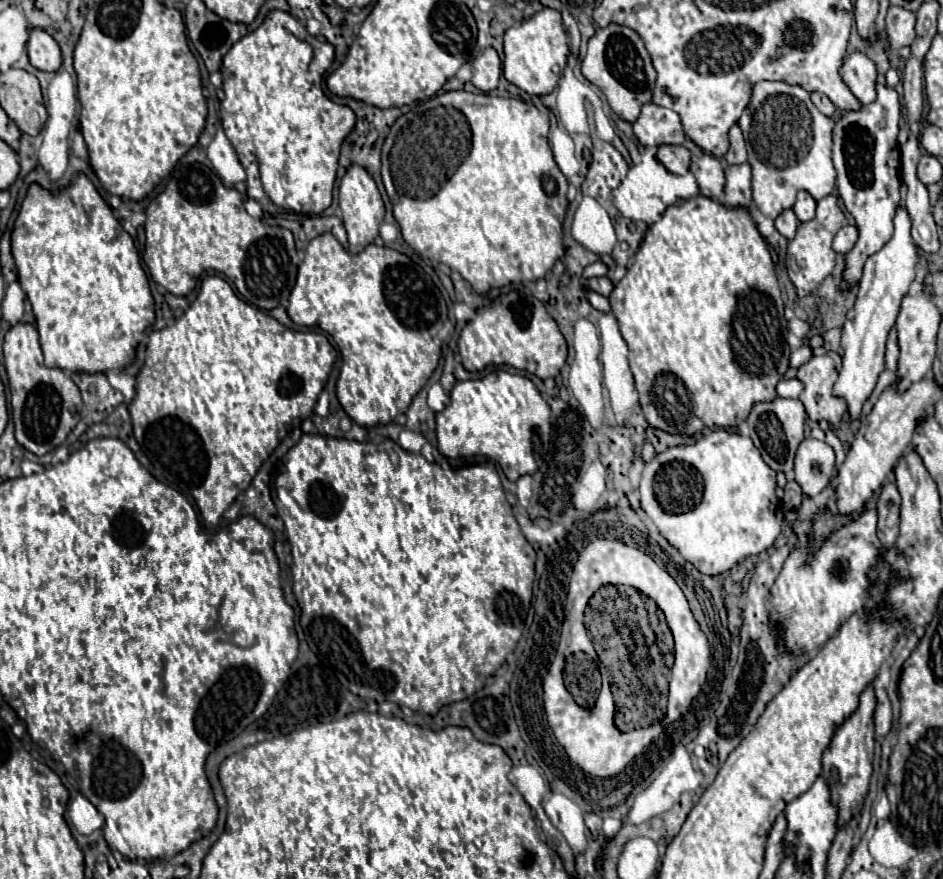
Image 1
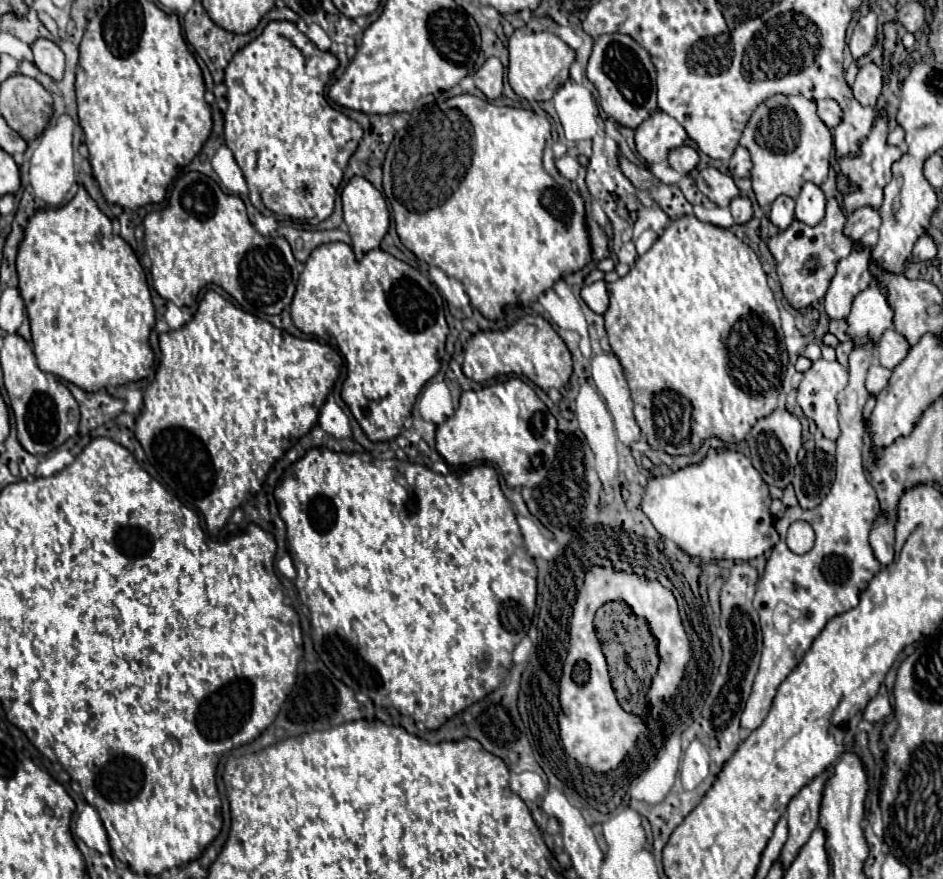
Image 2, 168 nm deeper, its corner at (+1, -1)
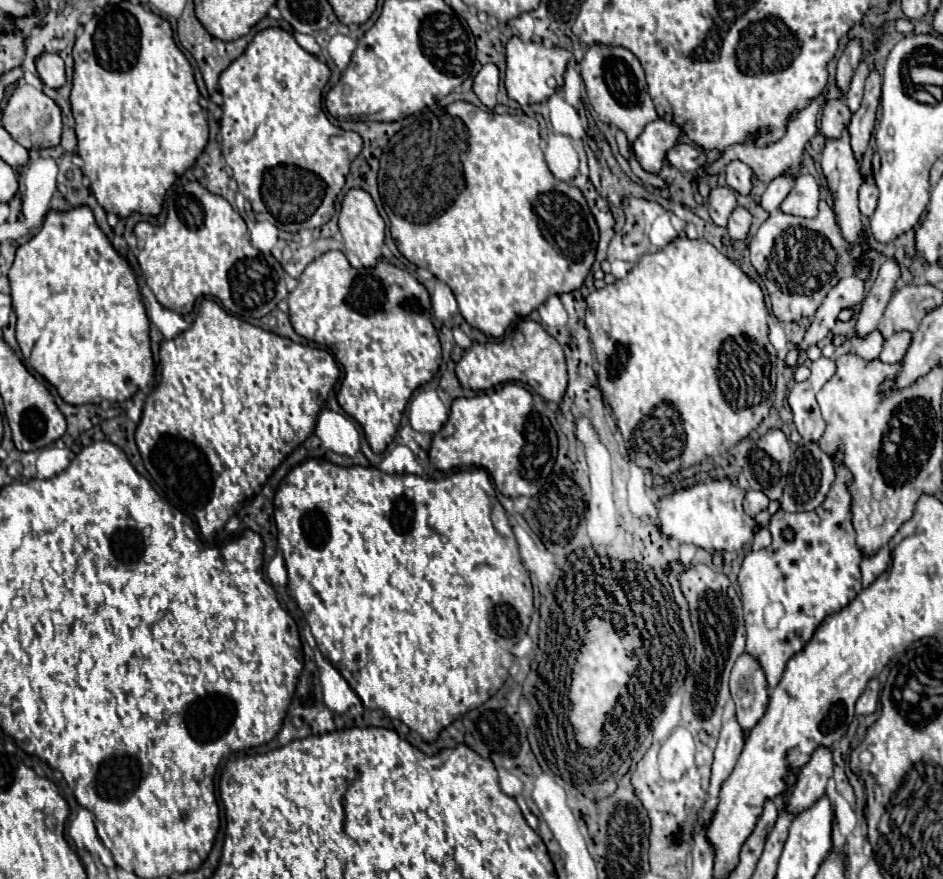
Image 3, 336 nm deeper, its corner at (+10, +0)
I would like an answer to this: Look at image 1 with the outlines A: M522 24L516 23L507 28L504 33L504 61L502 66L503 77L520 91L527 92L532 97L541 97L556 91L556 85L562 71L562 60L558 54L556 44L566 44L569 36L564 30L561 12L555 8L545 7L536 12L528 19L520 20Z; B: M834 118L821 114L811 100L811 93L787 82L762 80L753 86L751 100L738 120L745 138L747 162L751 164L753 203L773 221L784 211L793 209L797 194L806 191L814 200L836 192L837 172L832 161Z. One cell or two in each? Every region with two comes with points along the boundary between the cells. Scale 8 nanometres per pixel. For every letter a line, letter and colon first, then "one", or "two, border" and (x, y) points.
A: one
B: one

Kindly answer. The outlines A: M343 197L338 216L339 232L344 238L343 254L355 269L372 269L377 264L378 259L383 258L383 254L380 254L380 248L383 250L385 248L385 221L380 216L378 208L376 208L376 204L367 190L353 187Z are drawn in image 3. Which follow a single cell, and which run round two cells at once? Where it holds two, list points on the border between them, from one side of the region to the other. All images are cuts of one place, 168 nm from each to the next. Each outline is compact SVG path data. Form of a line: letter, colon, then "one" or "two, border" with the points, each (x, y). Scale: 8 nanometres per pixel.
A: one

